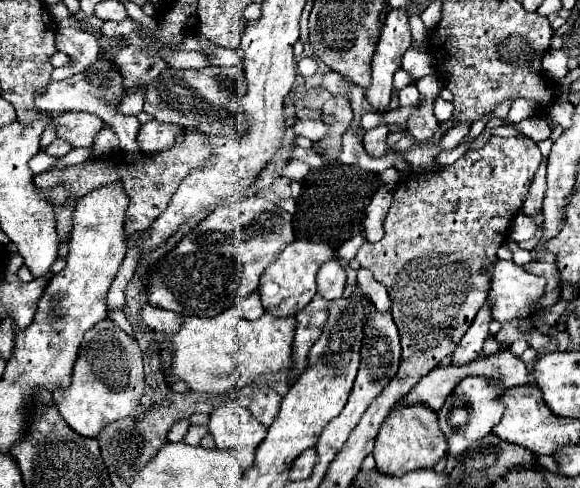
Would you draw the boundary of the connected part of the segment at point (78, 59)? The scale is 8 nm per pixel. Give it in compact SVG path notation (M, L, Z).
M59 28L57 30L57 50L65 52L71 62L67 66L55 68L51 72L53 80L65 80L67 76L79 74L79 72L87 72L91 68L91 60L97 60L97 38L89 32L83 32L79 28Z

